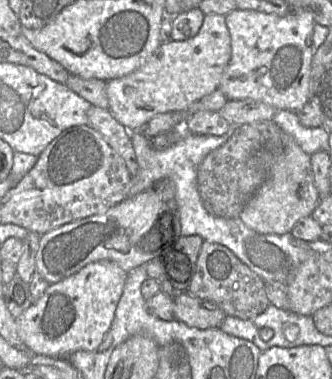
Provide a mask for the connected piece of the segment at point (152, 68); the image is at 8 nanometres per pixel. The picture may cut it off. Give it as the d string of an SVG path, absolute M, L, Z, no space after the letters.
M204 16L198 33L187 40L162 42L135 71L106 82L113 117L128 131L137 131L157 114L186 110L197 100L218 89L231 57L231 39L226 17Z

